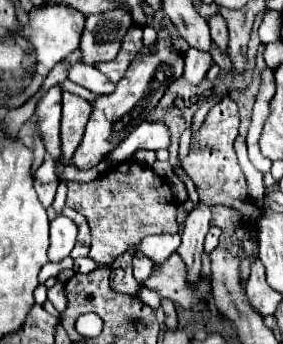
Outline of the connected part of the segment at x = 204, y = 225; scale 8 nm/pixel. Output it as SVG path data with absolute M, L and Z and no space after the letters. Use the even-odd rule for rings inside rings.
M198 200L192 208L192 212L186 218L186 228L180 234L182 244L178 248L178 254L186 262L190 270L190 282L196 282L200 276L200 254L204 248L204 236L210 228L210 206L202 200Z

